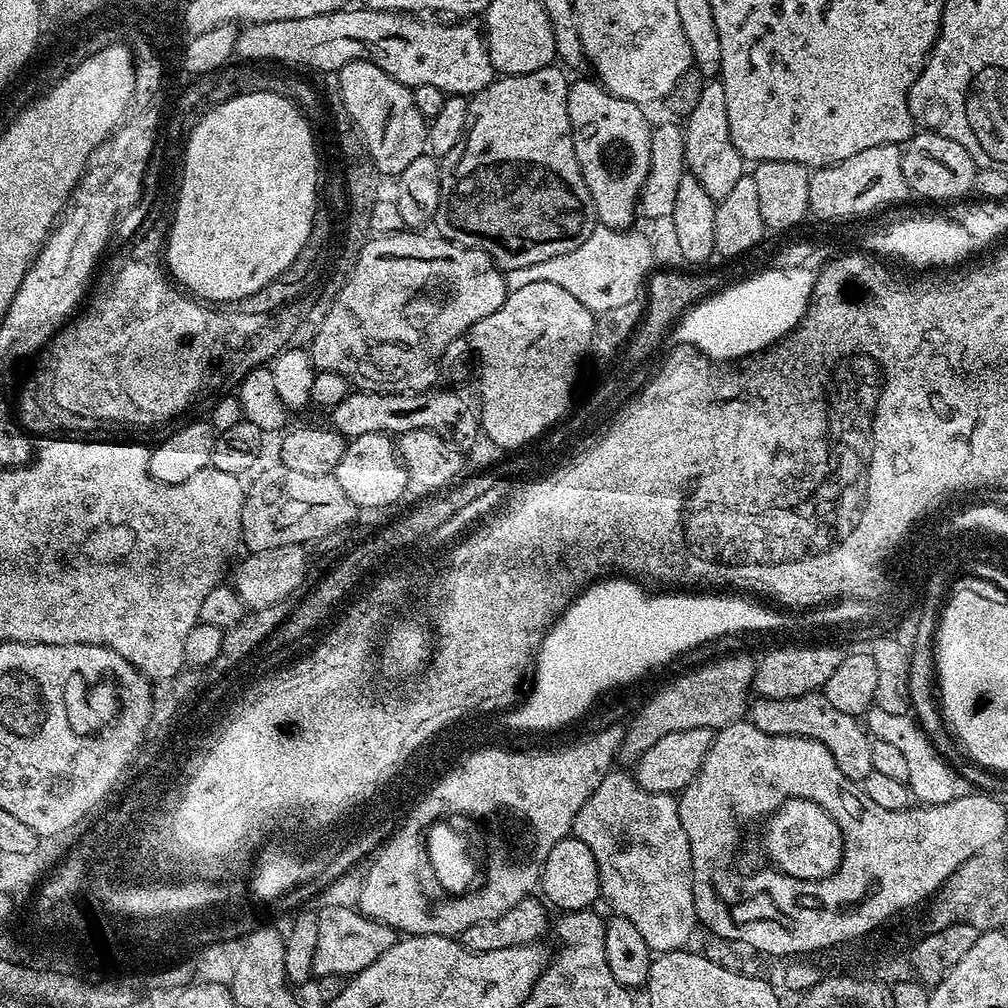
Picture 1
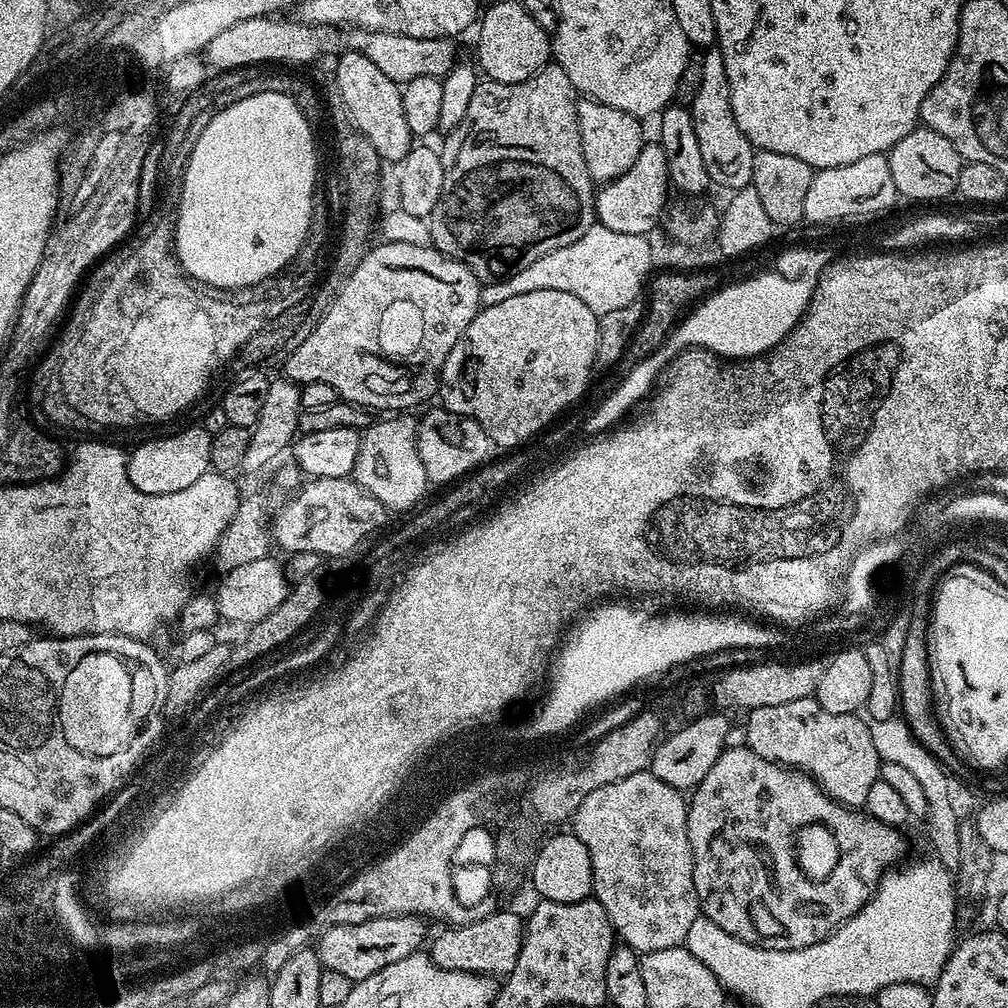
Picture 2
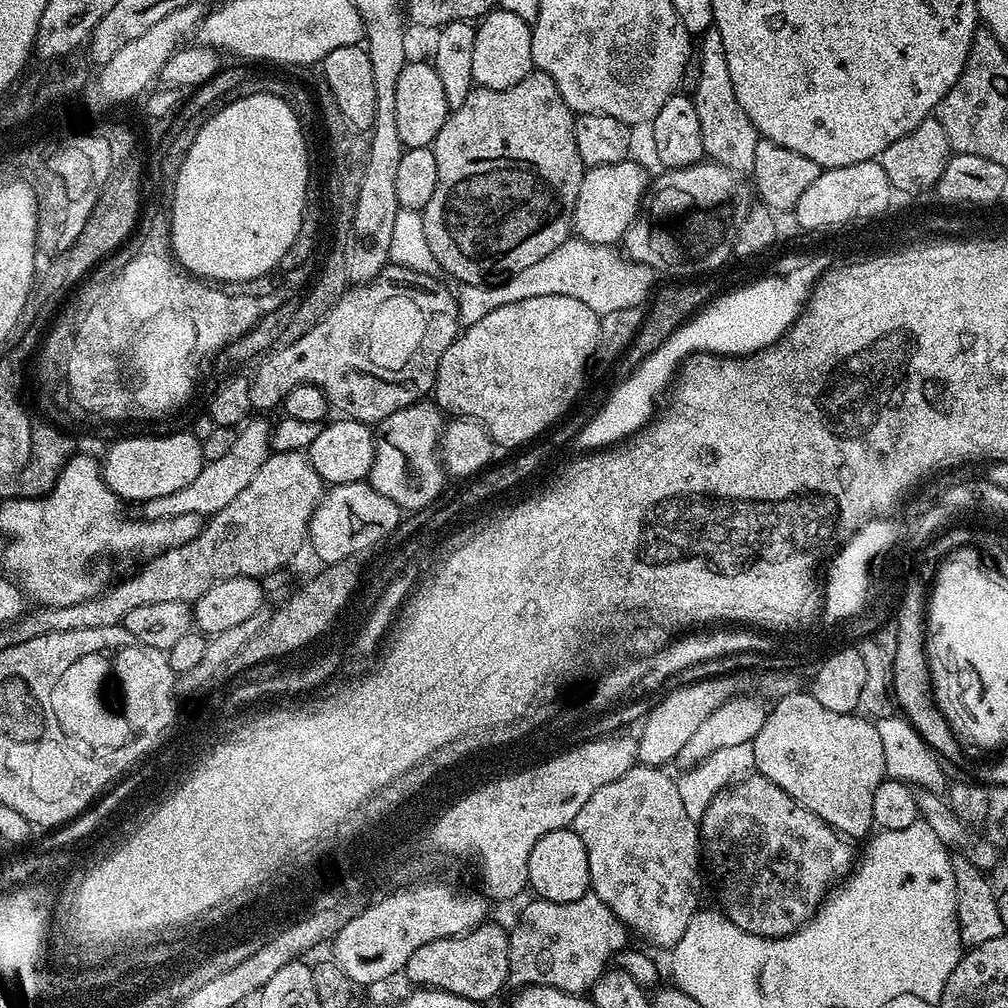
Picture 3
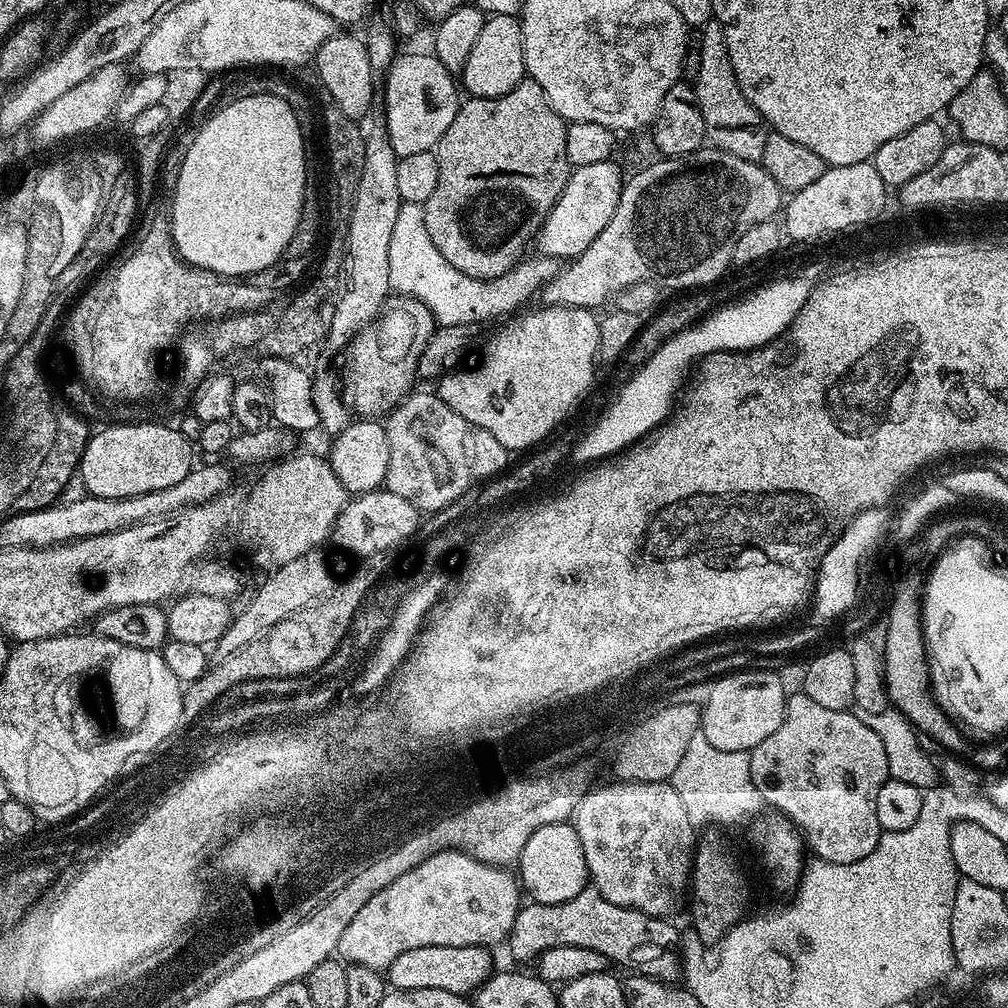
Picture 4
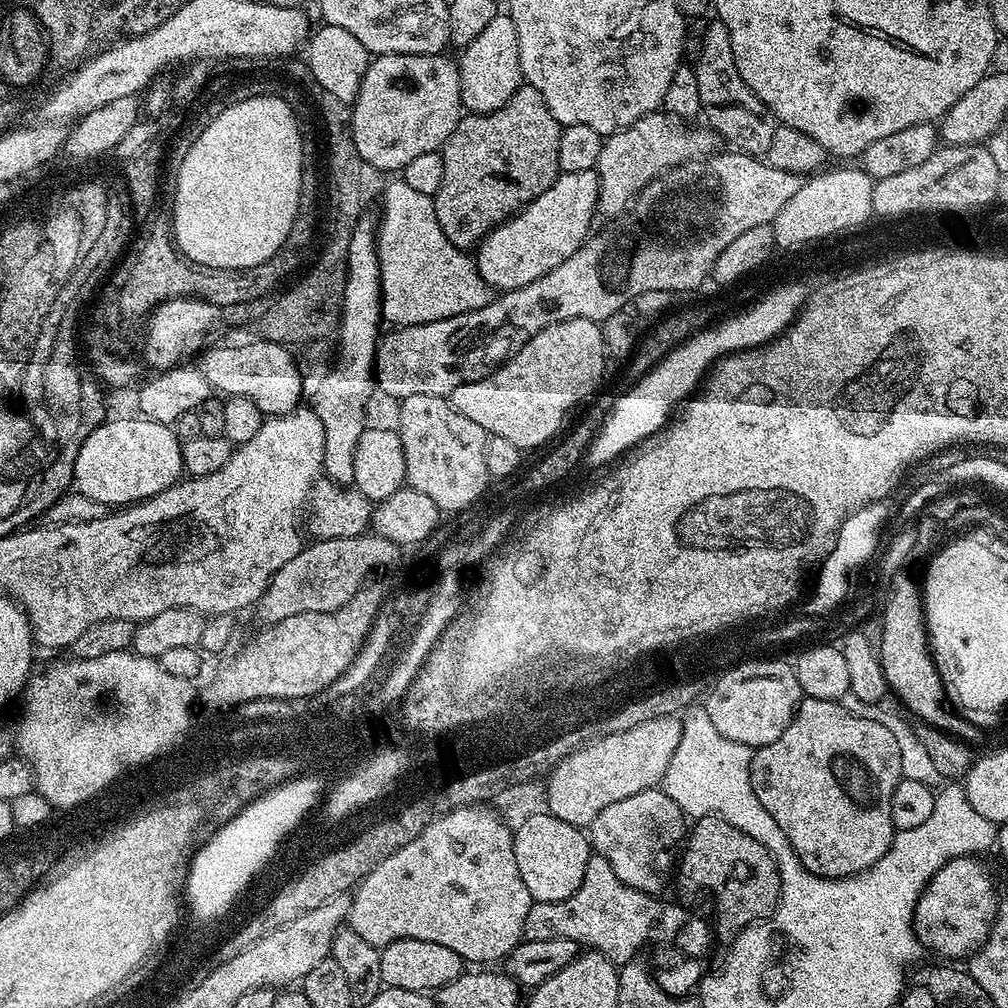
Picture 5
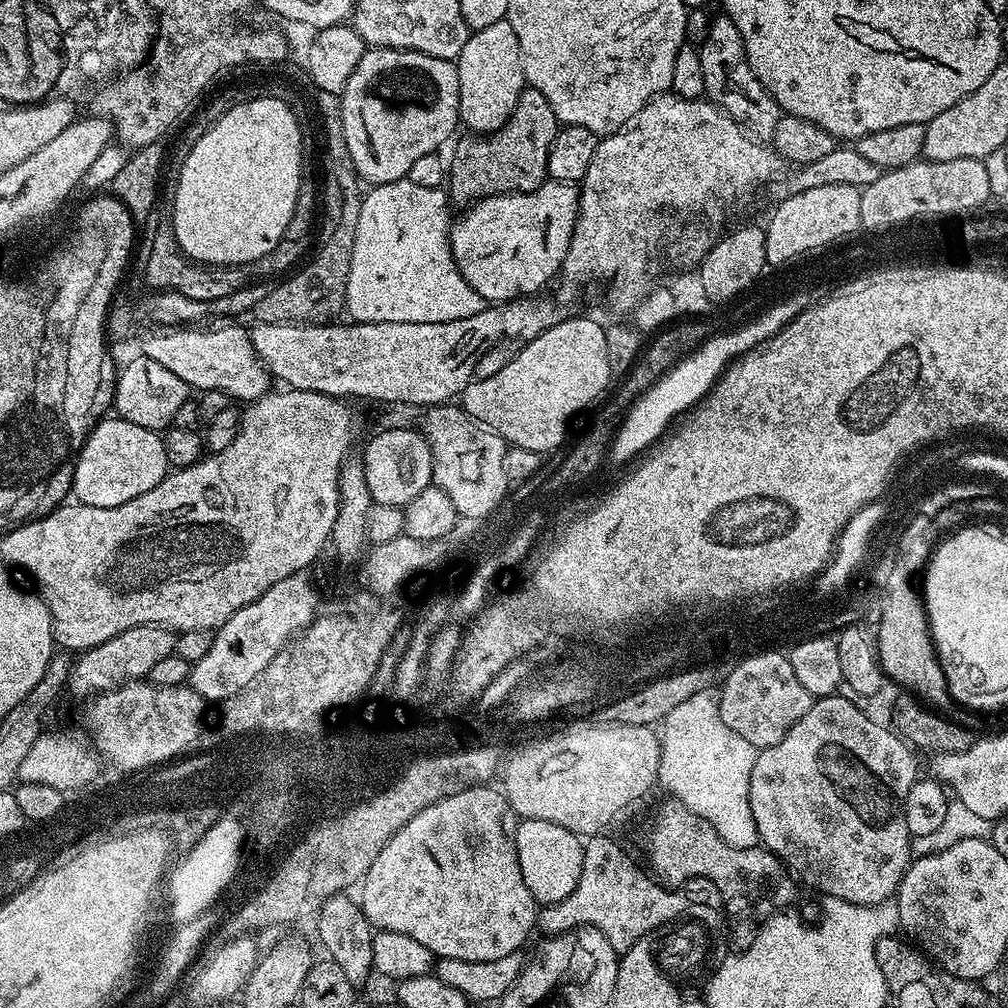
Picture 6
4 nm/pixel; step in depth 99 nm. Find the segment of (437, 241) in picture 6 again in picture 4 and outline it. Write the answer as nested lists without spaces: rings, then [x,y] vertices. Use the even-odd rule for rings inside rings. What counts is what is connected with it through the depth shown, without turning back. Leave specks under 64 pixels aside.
[[[401,203],[398,218],[394,221],[394,231],[390,234],[390,289],[401,297],[425,304],[439,327],[467,324],[479,326],[487,320],[496,320],[499,316],[511,317],[519,313],[523,309],[520,307],[531,296],[535,297],[546,286],[546,282],[556,277],[556,257],[535,255],[521,260],[509,272],[493,280],[470,278],[470,274],[454,270],[454,266],[442,258],[438,246],[430,242],[430,234],[426,234],[423,207],[419,204]]]

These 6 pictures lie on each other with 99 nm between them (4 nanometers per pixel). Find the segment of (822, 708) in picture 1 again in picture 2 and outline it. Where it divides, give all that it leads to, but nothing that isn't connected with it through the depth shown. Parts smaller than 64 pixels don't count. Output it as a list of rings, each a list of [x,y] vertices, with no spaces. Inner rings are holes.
[[[807,696],[779,706],[758,706],[751,709],[747,716],[743,740],[747,748],[770,762],[808,773],[839,804],[847,804],[853,810],[859,809],[866,802],[866,793],[870,790],[870,786],[874,786],[874,782],[880,779],[882,761],[878,750],[874,750],[874,742],[870,739],[867,719],[859,715],[830,714],[822,710],[816,699]]]

